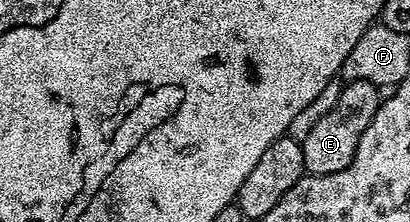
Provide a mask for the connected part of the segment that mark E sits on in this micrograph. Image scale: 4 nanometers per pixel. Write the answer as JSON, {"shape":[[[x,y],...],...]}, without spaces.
{"shape":[[[352,80],[343,86],[336,105],[316,121],[301,142],[307,175],[327,175],[348,169],[352,157],[356,157],[360,137],[364,137],[364,129],[368,129],[368,125],[372,125],[372,117],[376,117],[380,102],[378,93],[380,87],[368,80]]]}

